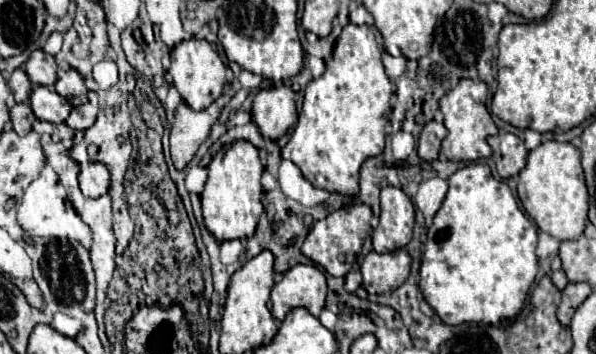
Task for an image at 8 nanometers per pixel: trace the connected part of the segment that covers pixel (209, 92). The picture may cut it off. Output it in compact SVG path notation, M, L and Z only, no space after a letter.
M183 40L171 50L171 84L179 90L183 102L193 110L205 110L205 106L211 106L221 96L225 86L225 70L223 60L207 40Z

